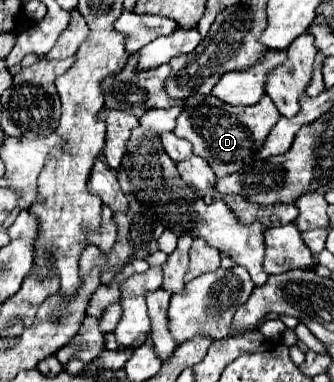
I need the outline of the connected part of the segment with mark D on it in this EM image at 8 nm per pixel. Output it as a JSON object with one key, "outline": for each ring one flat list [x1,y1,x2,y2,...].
{"outline":[[263,94,263,98,253,104,253,106,227,106,223,102,219,102,219,98,215,96,207,96,207,98,189,98,183,114,179,114,177,118,177,126,175,126,175,134,183,140,189,140,193,144,193,154,205,158,209,162,209,166,213,168,217,178,235,174,237,170,241,170,243,166,251,164,255,154,263,148,263,142,269,134,269,130,277,124,279,120,279,110,273,104,273,100]]}

